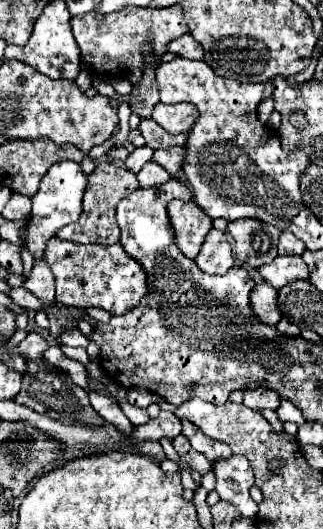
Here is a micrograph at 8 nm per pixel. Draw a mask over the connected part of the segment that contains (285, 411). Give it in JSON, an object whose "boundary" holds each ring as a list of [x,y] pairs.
{"boundary":[[[282,399],[282,405],[280,405],[280,409],[278,409],[278,417],[280,417],[282,421],[288,421],[288,419],[284,419],[284,417],[298,417],[298,419],[292,421],[292,423],[296,423],[296,425],[302,425],[302,423],[304,423],[304,417],[302,417],[300,409],[298,409],[296,405],[292,405],[290,401],[286,401],[286,399]]]}

